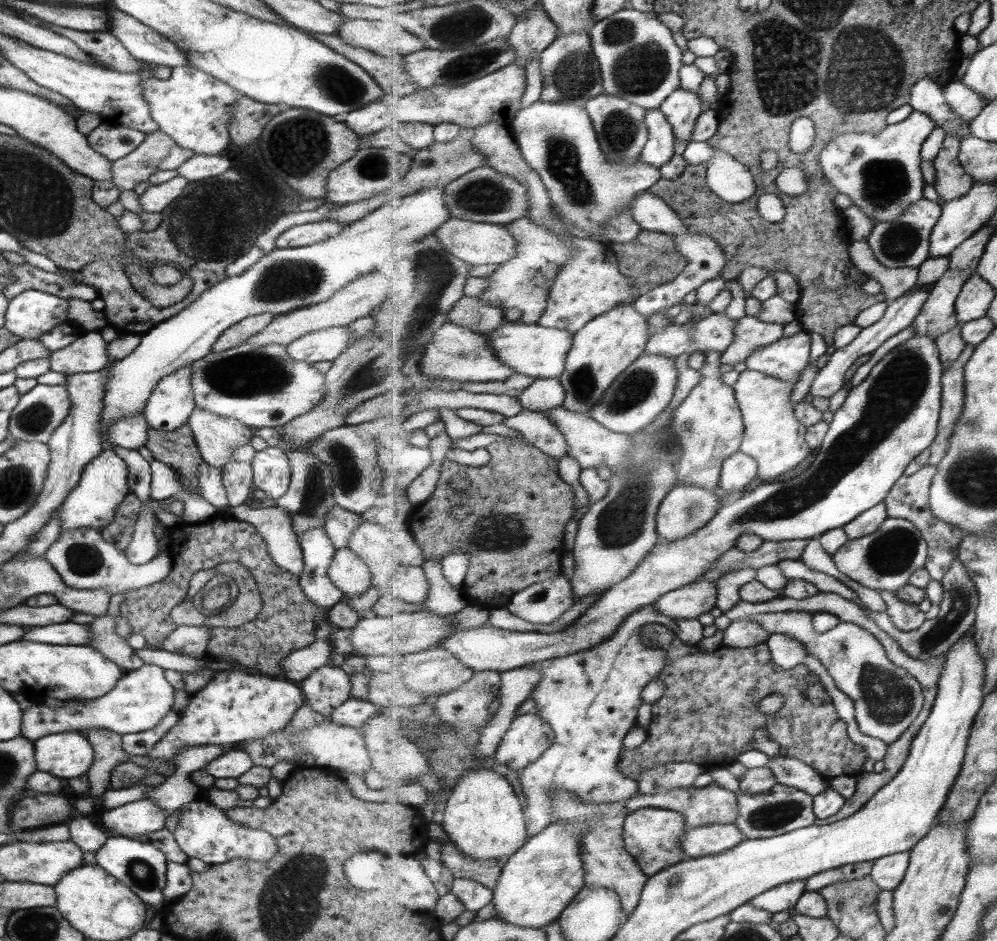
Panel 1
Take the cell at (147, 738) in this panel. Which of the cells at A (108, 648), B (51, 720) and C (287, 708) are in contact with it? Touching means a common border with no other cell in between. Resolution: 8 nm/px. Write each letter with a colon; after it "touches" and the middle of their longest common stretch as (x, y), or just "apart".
A: apart
B: touches (146, 729)
C: touches (162, 736)

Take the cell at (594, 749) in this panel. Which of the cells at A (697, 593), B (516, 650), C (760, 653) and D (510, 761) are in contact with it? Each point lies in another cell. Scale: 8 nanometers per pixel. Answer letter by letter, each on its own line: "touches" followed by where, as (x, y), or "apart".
A: touches (670, 616)
B: touches (594, 645)
C: touches (661, 647)
D: touches (553, 740)

